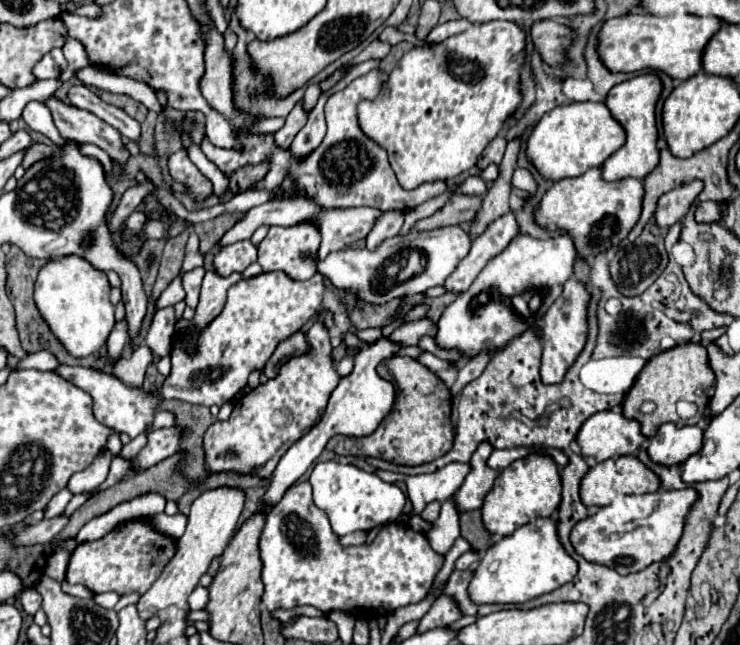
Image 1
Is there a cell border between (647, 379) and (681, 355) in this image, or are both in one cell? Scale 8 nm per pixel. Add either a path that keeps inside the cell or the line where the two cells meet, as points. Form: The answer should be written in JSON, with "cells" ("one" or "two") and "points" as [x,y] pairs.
{"cells":"one","points":[[668,380]]}

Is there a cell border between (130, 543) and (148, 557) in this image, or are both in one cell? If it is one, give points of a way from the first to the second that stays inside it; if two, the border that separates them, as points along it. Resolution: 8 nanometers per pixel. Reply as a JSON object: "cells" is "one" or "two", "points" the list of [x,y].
{"cells":"one","points":[[137,555]]}

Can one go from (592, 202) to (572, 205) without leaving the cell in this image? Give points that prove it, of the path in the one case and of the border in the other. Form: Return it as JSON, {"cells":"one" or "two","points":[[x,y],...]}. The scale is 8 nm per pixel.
{"cells":"one","points":[[583,212]]}

